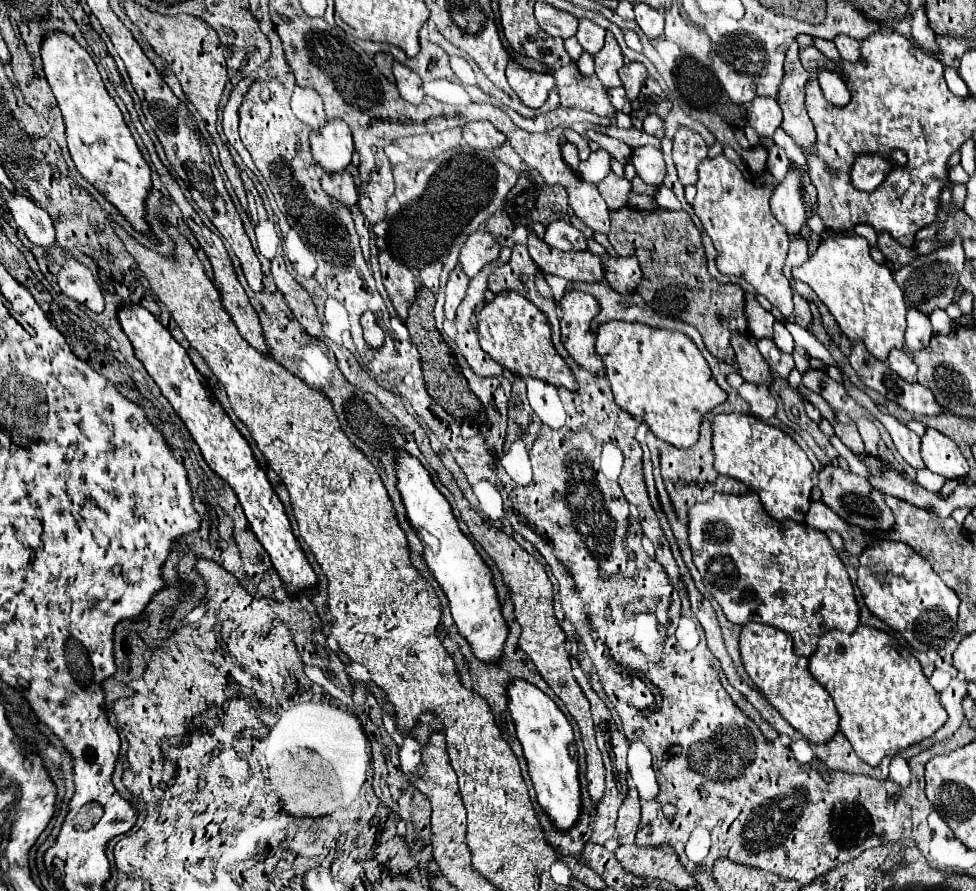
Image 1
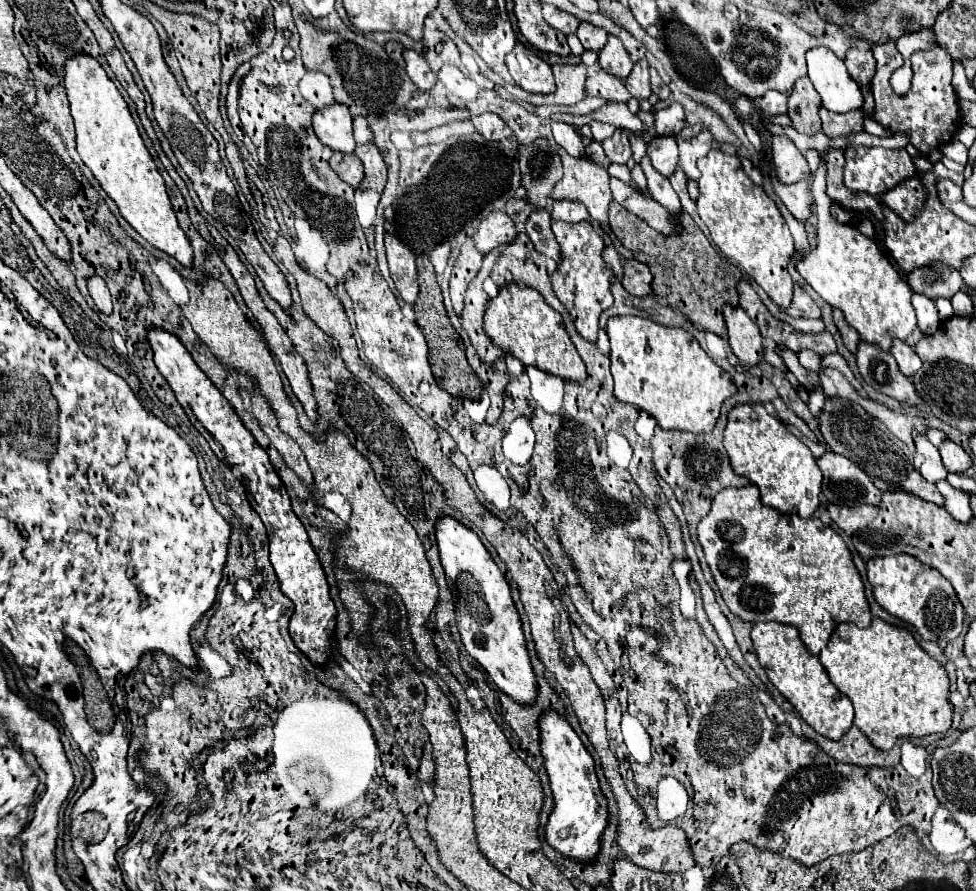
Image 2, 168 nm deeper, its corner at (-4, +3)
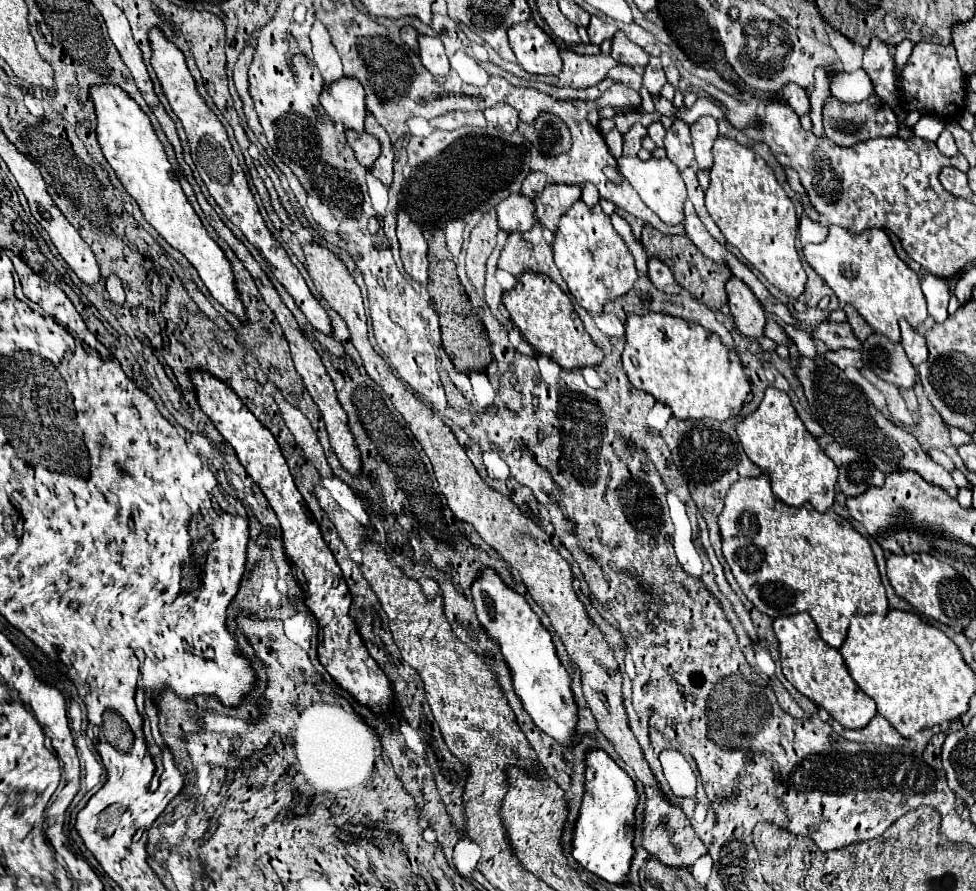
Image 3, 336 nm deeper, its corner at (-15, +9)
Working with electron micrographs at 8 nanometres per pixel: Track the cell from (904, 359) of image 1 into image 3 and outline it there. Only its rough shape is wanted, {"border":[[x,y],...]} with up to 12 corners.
{"border":[[905,321],[901,325],[903,345],[913,367],[927,359],[925,337]]}

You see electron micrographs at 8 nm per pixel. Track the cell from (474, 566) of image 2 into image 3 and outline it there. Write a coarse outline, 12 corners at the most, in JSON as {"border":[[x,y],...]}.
{"border":[[491,567],[471,585],[533,723],[567,745],[571,679],[529,603]]}

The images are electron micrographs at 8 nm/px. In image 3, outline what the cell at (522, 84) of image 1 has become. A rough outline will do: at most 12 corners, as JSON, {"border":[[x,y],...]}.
{"border":[[533,19],[511,29],[509,45],[527,73],[559,75],[553,39]]}

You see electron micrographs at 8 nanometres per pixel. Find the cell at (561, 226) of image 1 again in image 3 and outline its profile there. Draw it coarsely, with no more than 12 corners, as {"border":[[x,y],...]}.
{"border":[[571,205],[553,259],[571,295],[601,315],[637,281],[599,205]]}

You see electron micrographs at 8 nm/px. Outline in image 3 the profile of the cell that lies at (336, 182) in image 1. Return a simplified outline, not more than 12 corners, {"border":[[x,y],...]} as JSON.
{"border":[[345,131],[355,159],[371,169],[379,141],[369,133]]}

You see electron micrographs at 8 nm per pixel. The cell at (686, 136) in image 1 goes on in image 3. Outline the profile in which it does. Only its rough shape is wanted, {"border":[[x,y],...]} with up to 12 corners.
{"border":[[701,117],[691,125],[697,167],[713,167],[711,147],[717,121]]}

